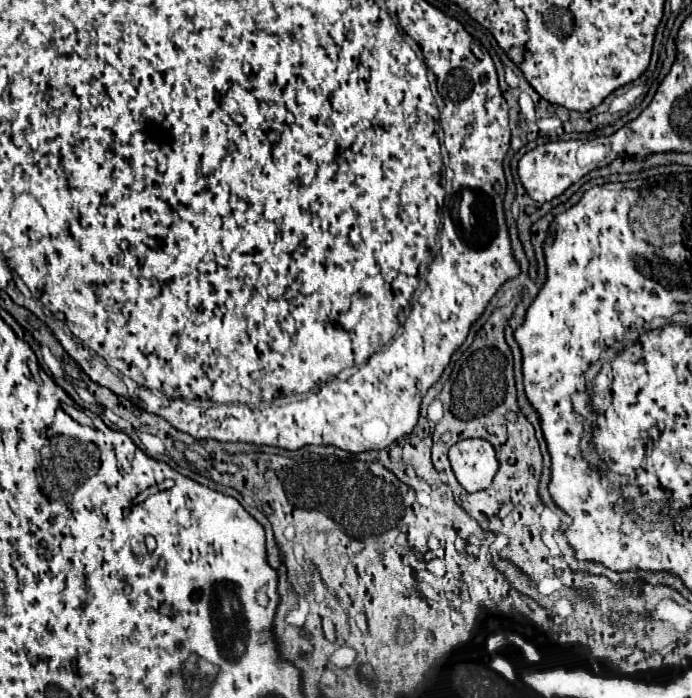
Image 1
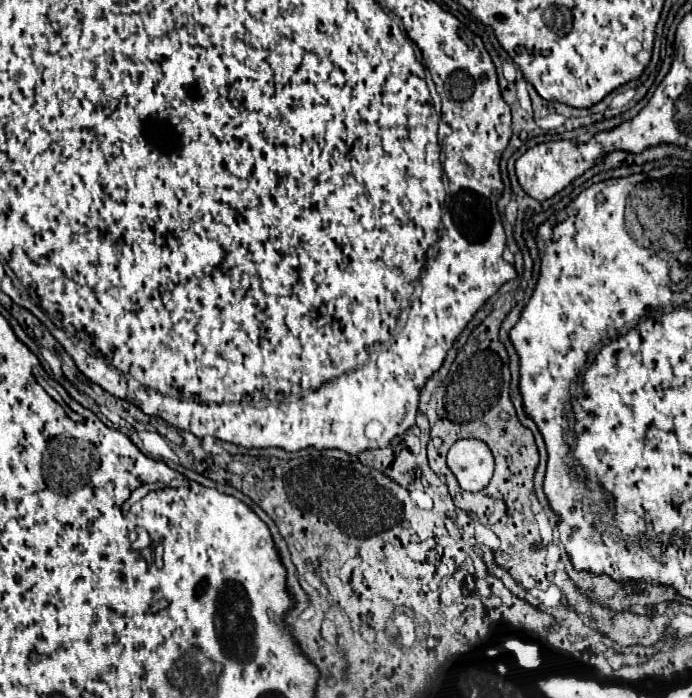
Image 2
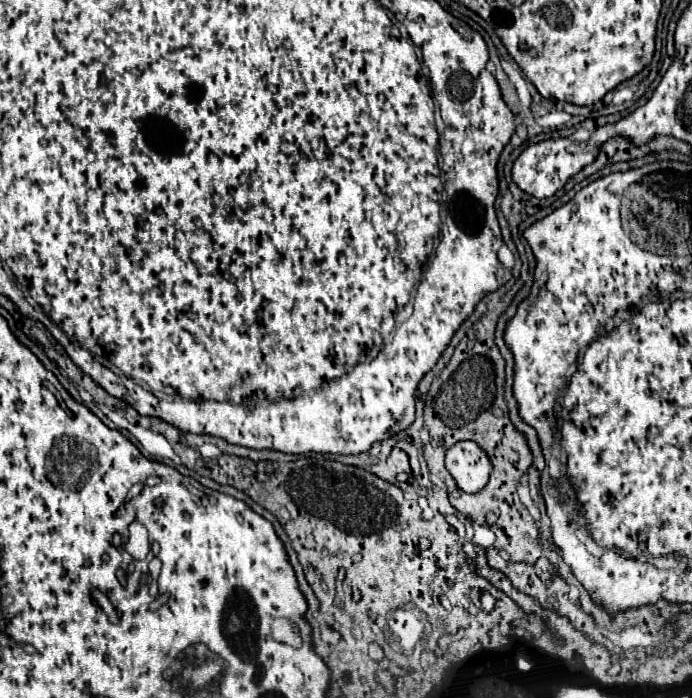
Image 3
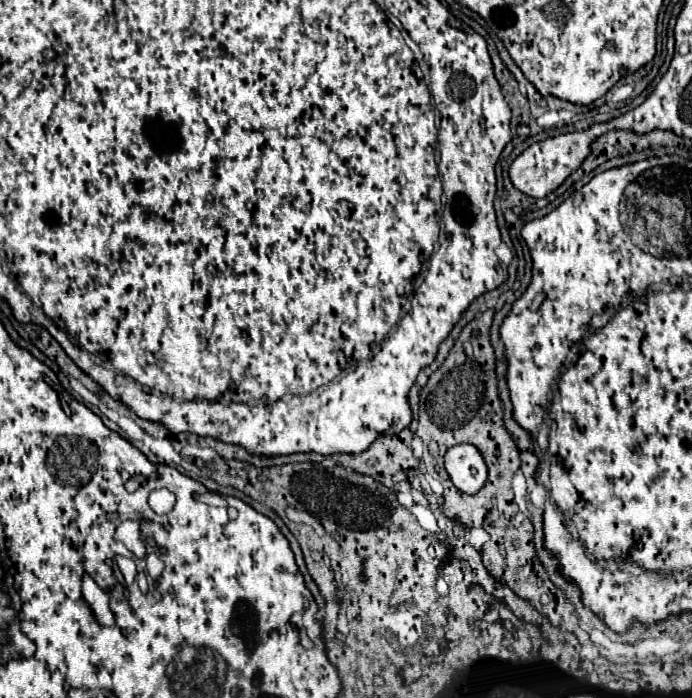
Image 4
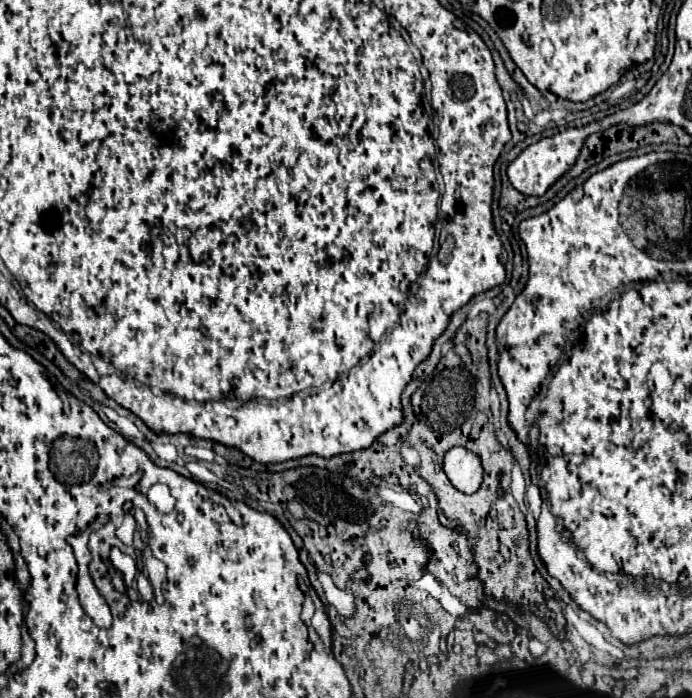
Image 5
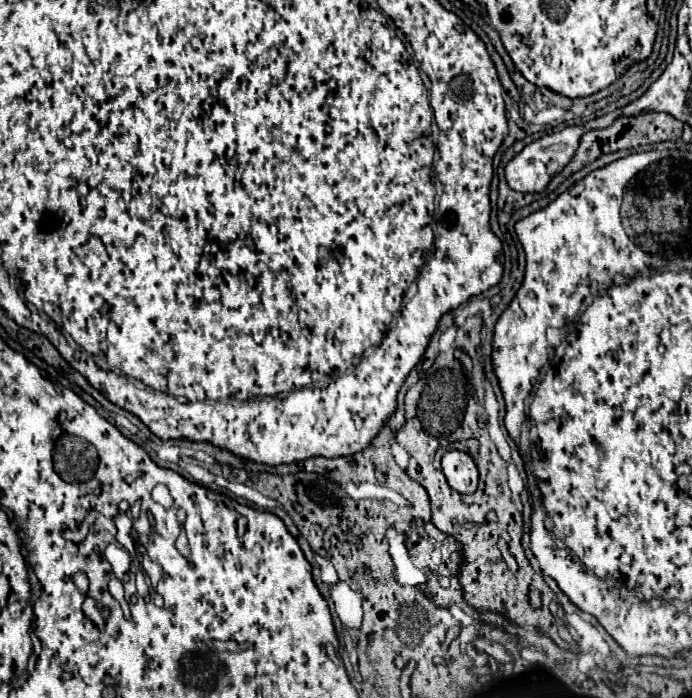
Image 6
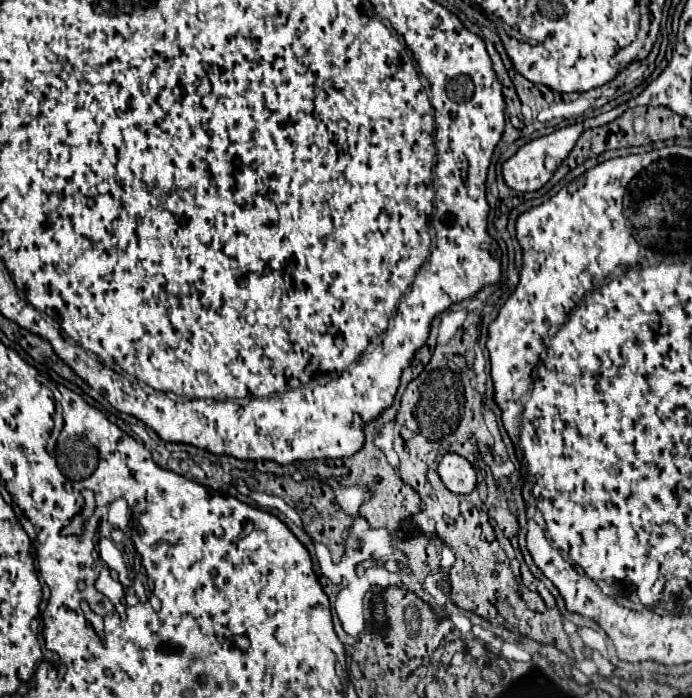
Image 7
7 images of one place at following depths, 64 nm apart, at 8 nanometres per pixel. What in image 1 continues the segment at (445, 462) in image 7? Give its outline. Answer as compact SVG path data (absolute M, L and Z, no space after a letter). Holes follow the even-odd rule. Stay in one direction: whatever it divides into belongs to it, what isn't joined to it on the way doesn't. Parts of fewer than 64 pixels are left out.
M482 438L460 440L450 448L448 456L452 470L456 472L456 478L466 492L486 490L500 466L492 444Z

